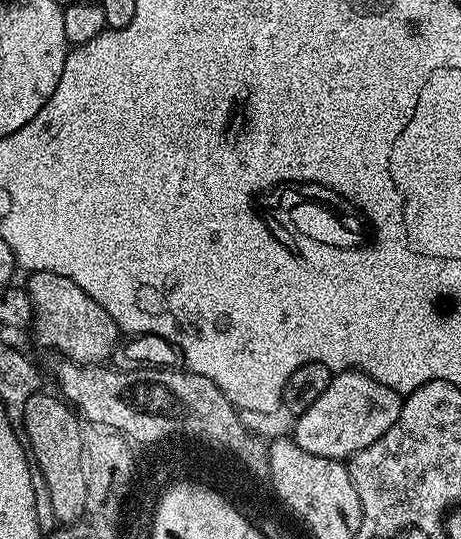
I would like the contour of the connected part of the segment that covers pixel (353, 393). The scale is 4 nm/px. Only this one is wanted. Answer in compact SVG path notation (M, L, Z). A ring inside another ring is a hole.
M340 371L333 376L330 387L318 395L318 400L299 414L294 440L310 455L344 461L382 439L394 427L394 419L398 419L401 411L401 394L386 387L386 383L378 383L378 379L363 371Z

